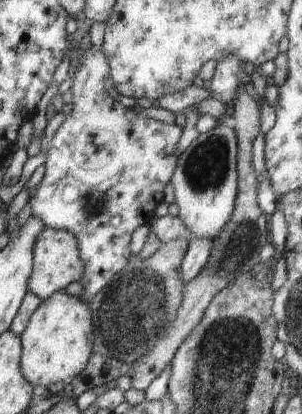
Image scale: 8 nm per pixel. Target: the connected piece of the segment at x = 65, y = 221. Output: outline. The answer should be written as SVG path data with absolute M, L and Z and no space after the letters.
M90 47L88 51L80 53L78 57L78 68L73 77L72 83L72 101L68 107L66 120L58 131L52 141L50 141L48 152L46 153L46 173L44 178L40 182L40 185L34 189L28 203L30 203L30 213L32 217L40 219L42 225L45 228L51 228L54 230L66 231L69 230L74 237L76 237L76 243L78 243L78 251L80 251L80 259L84 261L84 271L82 271L82 278L80 284L82 286L82 295L77 297L82 303L90 303L102 289L106 289L106 285L109 285L114 277L126 267L128 259L131 257L130 243L131 237L134 231L140 227L140 225L151 224L156 220L156 209L162 204L164 199L164 189L168 183L171 183L176 163L178 162L179 155L176 155L176 145L180 141L183 135L183 129L178 125L166 125L160 121L155 121L149 117L142 117L138 113L129 109L129 102L124 101L113 90L106 91L104 87L105 81L110 78L110 69L106 55L103 51L97 47Z

